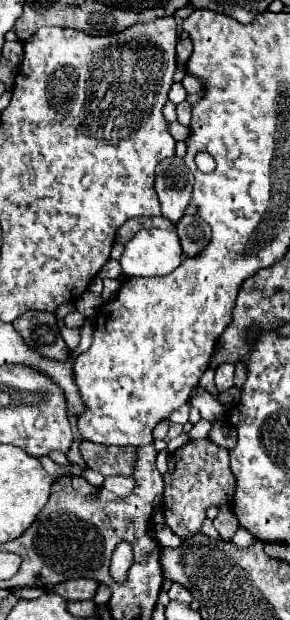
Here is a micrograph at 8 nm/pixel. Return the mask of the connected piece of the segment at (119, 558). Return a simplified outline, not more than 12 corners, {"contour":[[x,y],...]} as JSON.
{"contour":[[120,542],[113,552],[110,574],[124,582],[131,567],[130,544]]}

